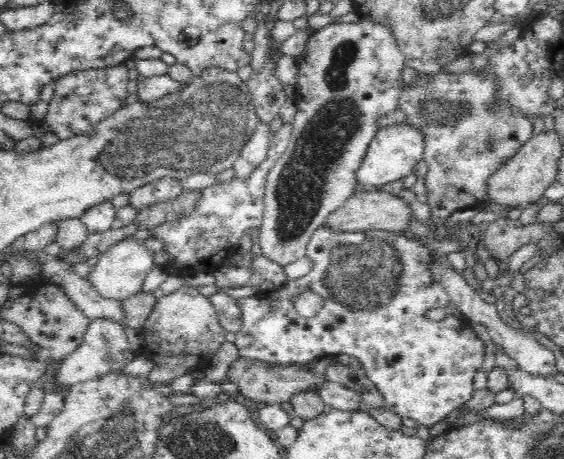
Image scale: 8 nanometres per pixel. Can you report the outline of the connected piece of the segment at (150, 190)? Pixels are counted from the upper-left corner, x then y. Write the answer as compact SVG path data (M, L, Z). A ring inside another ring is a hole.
M164 176L160 180L144 184L140 189L130 194L130 206L140 211L141 209L173 200L182 194L183 188L179 179Z

